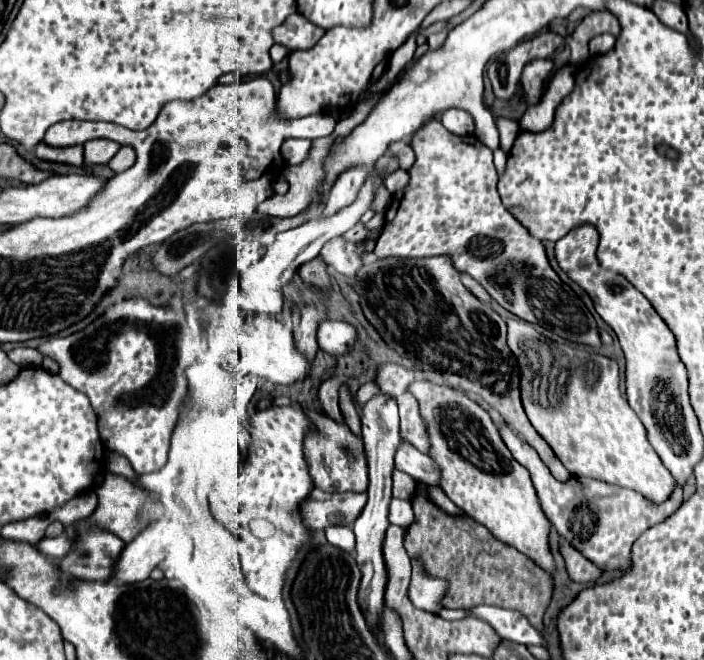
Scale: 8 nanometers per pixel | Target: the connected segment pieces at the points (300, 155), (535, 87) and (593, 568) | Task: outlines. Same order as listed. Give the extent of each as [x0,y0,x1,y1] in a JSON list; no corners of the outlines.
[[281,139,313,165],[521,59,553,105],[559,539,601,583]]

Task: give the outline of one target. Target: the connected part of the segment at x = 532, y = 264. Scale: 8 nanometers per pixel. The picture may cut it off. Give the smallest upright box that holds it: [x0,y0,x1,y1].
[375,121,599,347]

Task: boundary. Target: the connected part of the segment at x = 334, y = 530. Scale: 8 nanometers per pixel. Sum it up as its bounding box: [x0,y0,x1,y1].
[325,527,355,553]

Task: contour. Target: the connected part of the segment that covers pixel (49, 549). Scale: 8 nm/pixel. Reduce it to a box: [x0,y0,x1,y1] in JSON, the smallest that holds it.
[37,531,71,559]

